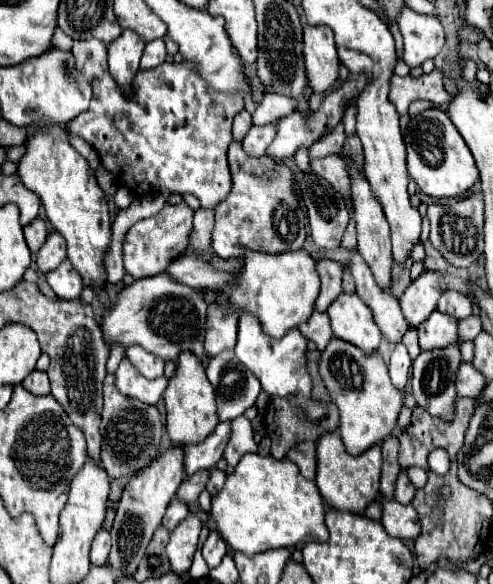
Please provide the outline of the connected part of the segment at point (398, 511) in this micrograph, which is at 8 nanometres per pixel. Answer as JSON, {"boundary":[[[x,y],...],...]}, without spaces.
{"boundary":[[[379,496],[379,502],[383,506],[383,518],[381,524],[385,526],[387,534],[393,538],[401,538],[401,540],[415,540],[419,536],[419,524],[417,518],[413,518],[415,514],[411,514],[411,506],[403,506],[395,500],[391,502],[383,502]]]}

